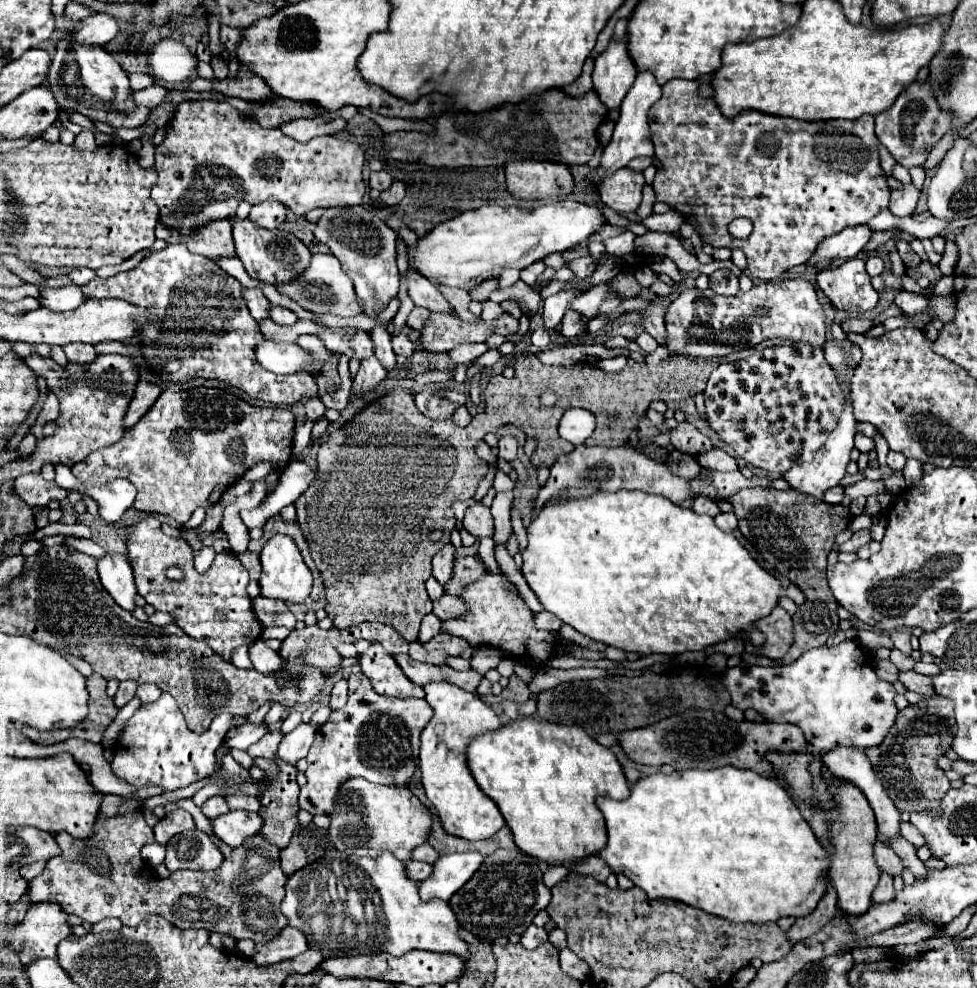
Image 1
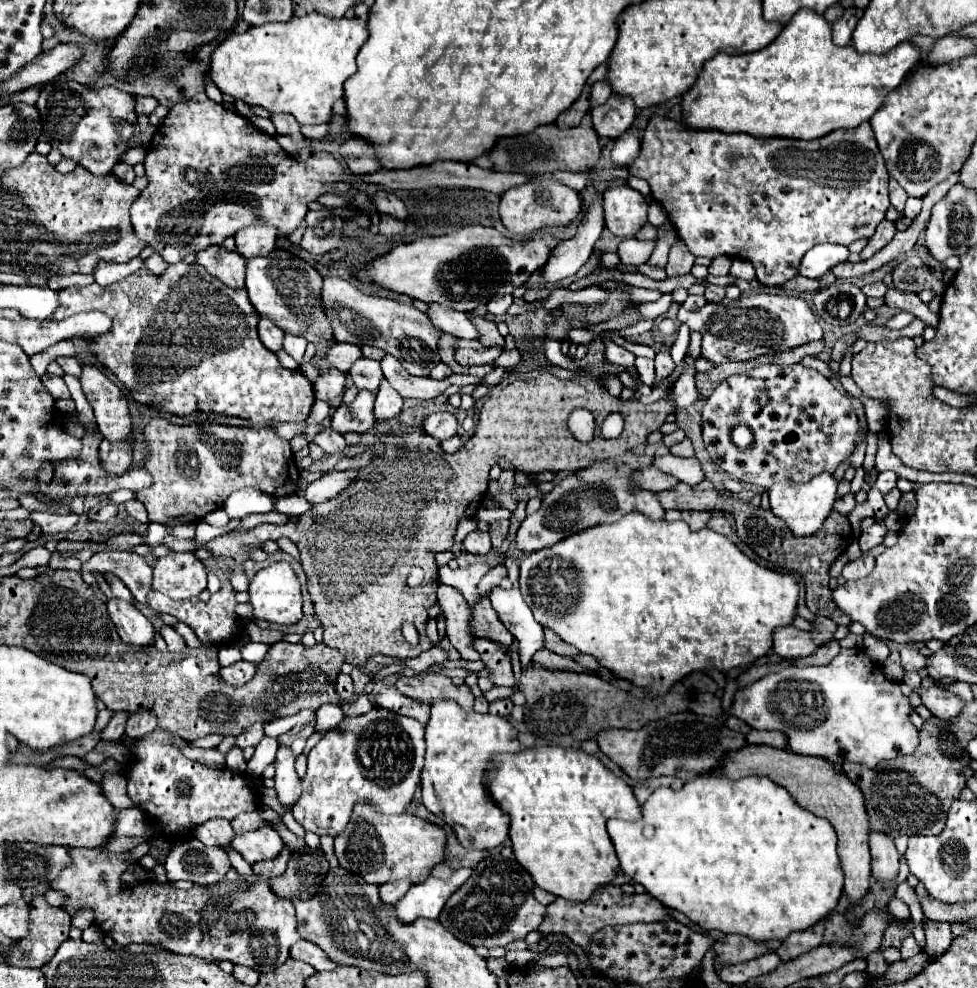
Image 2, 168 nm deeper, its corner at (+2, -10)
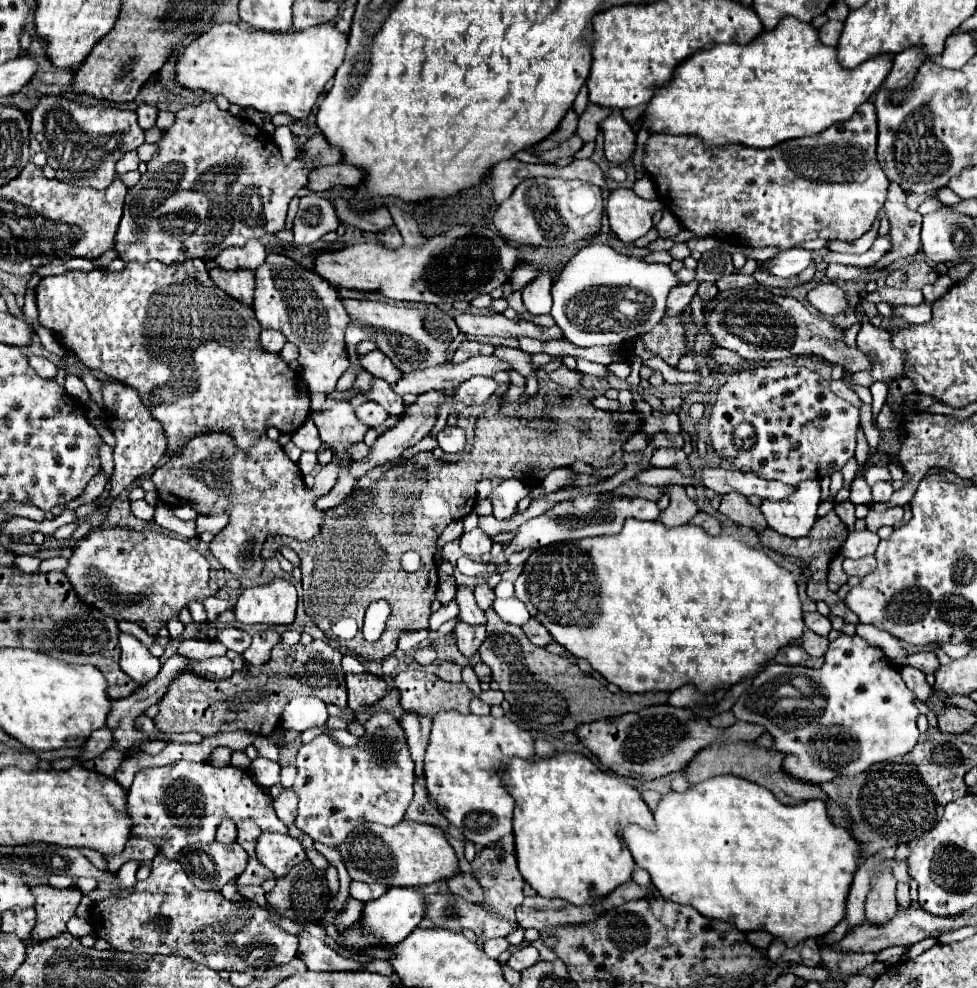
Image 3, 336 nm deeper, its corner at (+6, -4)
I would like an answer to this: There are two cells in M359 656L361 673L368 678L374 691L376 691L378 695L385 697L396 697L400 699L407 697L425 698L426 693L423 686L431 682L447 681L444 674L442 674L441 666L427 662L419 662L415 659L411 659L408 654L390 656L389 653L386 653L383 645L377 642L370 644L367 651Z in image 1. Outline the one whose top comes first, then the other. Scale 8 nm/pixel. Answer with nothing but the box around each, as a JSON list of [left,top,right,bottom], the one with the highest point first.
[[359,643,425,699],[394,654,447,686]]

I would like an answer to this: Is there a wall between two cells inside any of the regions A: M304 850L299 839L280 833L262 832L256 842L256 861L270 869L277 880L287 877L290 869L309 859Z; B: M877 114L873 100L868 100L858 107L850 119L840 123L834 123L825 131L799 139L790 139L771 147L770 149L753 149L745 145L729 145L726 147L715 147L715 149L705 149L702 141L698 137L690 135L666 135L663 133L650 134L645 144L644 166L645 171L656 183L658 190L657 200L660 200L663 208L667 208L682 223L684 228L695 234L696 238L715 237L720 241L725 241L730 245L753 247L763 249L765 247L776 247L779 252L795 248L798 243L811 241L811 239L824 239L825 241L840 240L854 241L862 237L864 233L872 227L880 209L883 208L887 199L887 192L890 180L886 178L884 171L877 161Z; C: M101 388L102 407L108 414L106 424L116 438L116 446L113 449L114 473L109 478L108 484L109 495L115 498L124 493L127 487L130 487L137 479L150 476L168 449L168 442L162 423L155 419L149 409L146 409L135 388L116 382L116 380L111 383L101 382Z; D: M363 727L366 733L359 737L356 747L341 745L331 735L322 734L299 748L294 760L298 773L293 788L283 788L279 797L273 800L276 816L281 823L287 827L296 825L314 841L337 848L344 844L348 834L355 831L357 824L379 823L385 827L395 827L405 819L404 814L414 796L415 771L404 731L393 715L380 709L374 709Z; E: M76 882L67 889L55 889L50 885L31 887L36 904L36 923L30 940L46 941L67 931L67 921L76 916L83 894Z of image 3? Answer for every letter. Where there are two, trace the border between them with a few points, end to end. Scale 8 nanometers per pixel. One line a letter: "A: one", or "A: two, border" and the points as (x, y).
A: one
B: one
C: one
D: two, border (293, 787), (297, 801), (295, 824)
E: one

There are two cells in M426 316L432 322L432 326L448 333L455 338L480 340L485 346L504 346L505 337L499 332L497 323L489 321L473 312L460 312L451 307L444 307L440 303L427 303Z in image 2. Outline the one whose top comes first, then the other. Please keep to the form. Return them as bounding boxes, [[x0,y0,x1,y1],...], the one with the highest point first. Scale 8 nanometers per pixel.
[[426,302,479,340],[465,312,505,346]]

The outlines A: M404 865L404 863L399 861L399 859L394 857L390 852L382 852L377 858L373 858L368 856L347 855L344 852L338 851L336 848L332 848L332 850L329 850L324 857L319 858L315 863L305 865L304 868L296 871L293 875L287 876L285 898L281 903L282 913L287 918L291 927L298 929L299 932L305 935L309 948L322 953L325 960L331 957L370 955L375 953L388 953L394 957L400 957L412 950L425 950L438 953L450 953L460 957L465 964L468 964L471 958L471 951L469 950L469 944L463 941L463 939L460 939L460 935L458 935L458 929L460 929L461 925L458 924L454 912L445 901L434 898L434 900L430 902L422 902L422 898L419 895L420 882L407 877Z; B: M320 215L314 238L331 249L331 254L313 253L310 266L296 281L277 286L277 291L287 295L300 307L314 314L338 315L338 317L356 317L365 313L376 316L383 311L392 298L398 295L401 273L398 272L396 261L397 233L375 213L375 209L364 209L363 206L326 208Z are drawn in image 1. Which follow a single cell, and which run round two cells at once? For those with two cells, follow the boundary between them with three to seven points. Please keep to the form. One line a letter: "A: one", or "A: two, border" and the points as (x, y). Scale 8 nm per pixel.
A: one
B: two, border (331, 254), (337, 259), (341, 269), (352, 281), (356, 296), (362, 303), (365, 312)

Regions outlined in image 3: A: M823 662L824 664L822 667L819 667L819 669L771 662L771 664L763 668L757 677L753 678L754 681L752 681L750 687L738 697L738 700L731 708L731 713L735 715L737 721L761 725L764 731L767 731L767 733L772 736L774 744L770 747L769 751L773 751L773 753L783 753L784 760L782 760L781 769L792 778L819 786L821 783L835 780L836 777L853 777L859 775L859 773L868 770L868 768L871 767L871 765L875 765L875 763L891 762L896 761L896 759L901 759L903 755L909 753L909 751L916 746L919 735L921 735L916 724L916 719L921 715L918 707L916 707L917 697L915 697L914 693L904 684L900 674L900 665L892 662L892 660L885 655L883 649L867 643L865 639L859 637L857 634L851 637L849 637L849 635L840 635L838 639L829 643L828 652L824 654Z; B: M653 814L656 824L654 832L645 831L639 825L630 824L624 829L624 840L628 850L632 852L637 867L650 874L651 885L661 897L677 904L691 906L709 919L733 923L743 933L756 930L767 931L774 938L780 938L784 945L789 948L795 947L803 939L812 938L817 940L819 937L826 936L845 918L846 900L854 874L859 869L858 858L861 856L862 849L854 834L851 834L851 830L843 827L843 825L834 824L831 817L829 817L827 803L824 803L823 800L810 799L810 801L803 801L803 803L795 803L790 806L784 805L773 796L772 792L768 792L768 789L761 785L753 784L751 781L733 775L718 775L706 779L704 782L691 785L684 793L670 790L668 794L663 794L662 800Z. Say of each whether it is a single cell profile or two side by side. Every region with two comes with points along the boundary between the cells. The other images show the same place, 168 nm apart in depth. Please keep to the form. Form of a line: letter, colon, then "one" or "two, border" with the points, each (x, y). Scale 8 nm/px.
A: one
B: one

